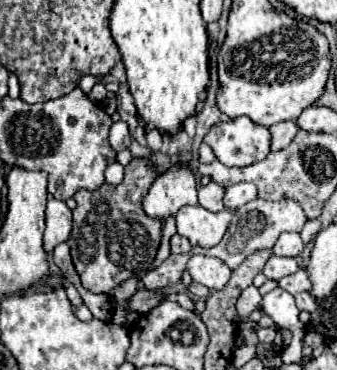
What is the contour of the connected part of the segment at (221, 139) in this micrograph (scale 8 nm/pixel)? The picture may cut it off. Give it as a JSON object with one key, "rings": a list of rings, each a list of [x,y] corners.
{"rings":[[[240,116],[228,122],[214,124],[206,132],[204,142],[212,148],[214,156],[226,166],[250,166],[254,162],[264,160],[264,156],[268,156],[270,152],[270,132],[260,124],[254,124],[248,116]]]}

